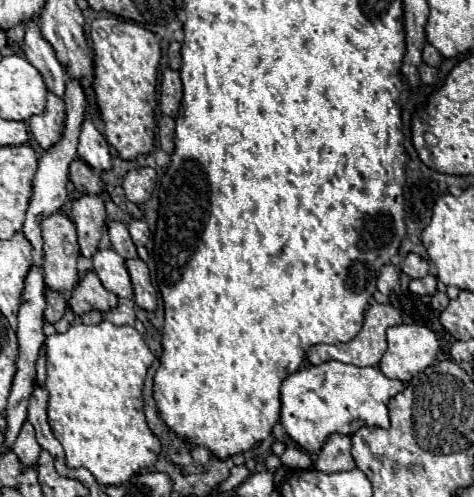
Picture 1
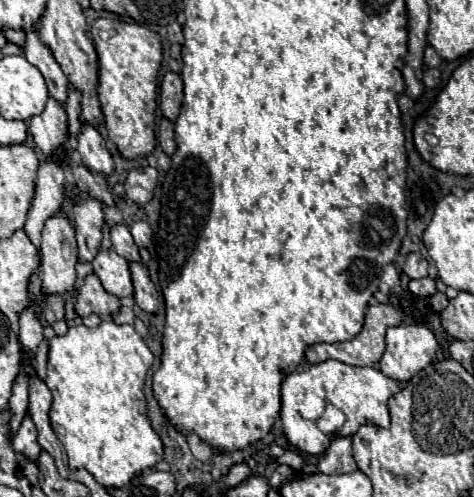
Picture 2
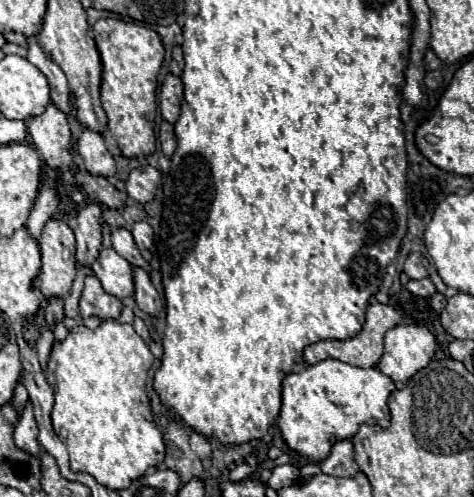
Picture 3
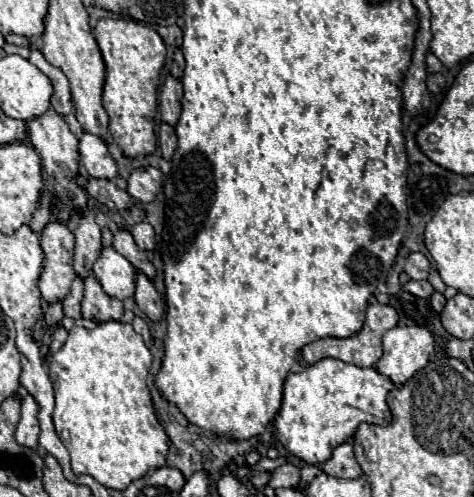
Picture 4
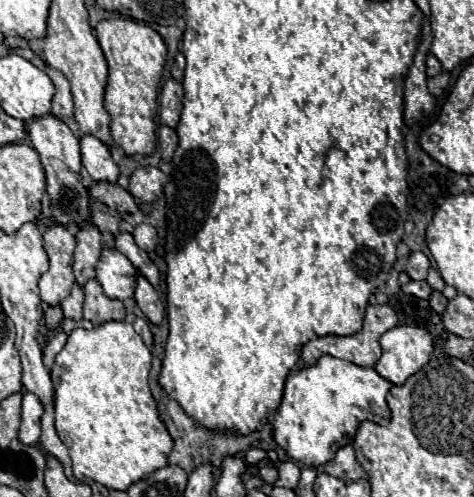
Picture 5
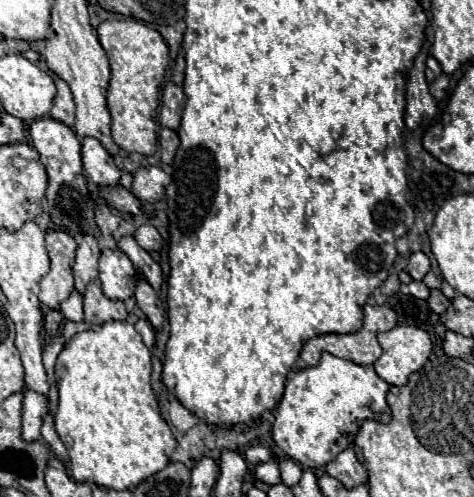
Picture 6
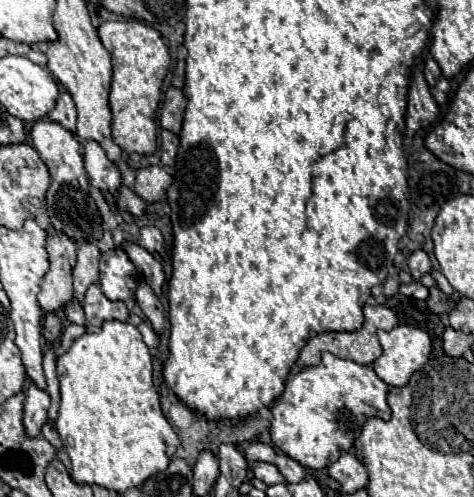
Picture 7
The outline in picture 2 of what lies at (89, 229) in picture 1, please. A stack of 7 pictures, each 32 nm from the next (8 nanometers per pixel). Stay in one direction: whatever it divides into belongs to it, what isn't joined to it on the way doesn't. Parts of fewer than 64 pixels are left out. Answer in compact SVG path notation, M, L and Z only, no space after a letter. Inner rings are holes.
M84 198L74 204L74 222L76 222L76 240L78 256L92 262L102 240L104 226L104 204L96 198Z

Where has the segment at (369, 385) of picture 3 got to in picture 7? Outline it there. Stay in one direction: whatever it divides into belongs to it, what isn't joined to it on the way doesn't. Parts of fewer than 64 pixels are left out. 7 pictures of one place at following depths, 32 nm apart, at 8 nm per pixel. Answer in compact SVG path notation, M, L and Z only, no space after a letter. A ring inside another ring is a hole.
M324 352L318 366L304 368L286 380L282 396L270 408L274 416L270 424L272 442L298 464L310 470L322 470L354 446L366 422L366 406L372 408L376 418L390 418L386 394L388 384L376 376L372 366L362 366Z

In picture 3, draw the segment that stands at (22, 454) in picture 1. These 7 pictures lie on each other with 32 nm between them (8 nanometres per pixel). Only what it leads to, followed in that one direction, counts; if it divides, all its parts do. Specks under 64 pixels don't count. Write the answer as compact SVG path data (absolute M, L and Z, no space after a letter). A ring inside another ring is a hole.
M28 402L24 412L22 412L22 418L14 430L14 444L28 452L30 456L38 456L40 452L40 444L38 444L38 426L34 422L34 414L32 414L32 404Z

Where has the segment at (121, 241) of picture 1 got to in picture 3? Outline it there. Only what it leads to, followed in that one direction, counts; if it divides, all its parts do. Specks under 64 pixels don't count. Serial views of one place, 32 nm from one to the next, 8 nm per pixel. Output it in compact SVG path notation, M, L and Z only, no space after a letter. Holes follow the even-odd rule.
M114 228L114 230L112 230L112 248L114 248L120 256L124 256L130 264L150 270L148 262L142 258L140 250L136 248L136 242L134 242L132 234L130 234L126 228Z

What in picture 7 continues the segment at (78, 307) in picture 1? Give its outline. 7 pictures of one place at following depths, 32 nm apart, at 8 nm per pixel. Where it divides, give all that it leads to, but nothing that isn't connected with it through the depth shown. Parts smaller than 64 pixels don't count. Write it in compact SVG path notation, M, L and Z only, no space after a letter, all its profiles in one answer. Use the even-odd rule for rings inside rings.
M92 284L86 290L84 296L84 312L86 312L86 322L90 326L102 326L106 320L126 320L128 310L124 302L112 302L108 300L98 284Z

